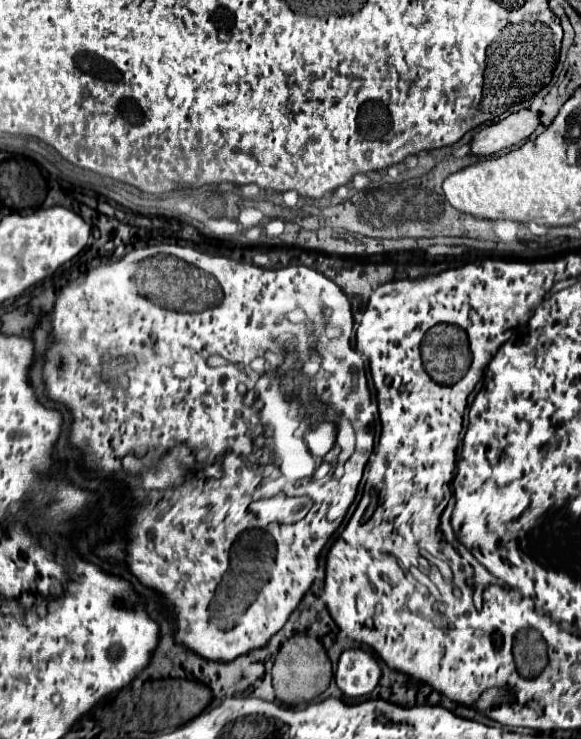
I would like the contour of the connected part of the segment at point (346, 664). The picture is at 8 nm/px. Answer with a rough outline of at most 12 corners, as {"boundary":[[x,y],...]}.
{"boundary":[[344,650],[336,684],[358,698],[376,688],[382,670],[370,652]]}

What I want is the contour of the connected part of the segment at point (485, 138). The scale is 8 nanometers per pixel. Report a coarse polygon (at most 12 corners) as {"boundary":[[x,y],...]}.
{"boundary":[[518,110],[484,126],[470,154],[492,156],[526,140],[538,114]]}

